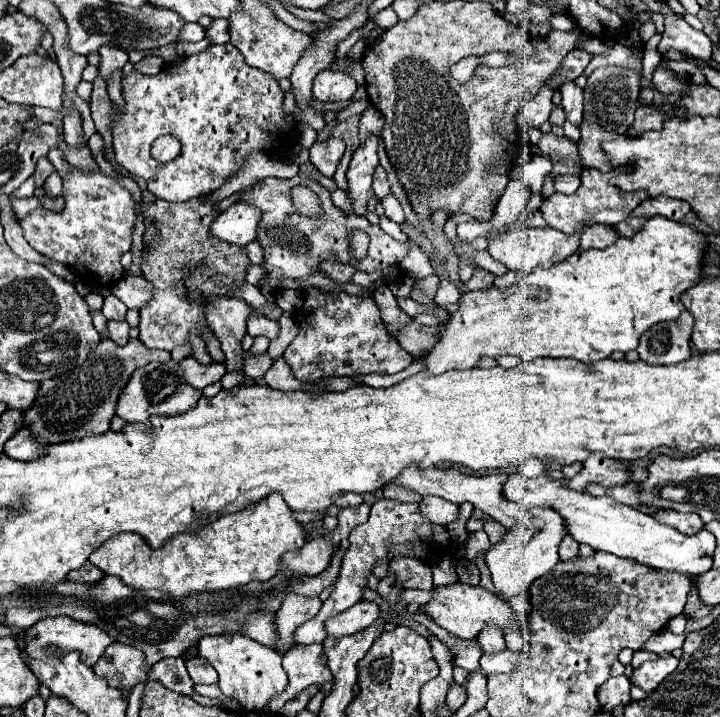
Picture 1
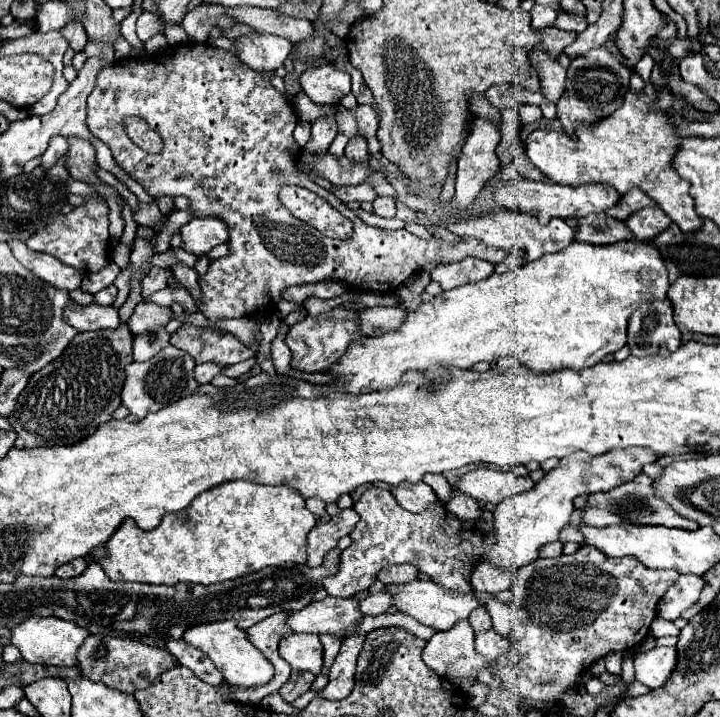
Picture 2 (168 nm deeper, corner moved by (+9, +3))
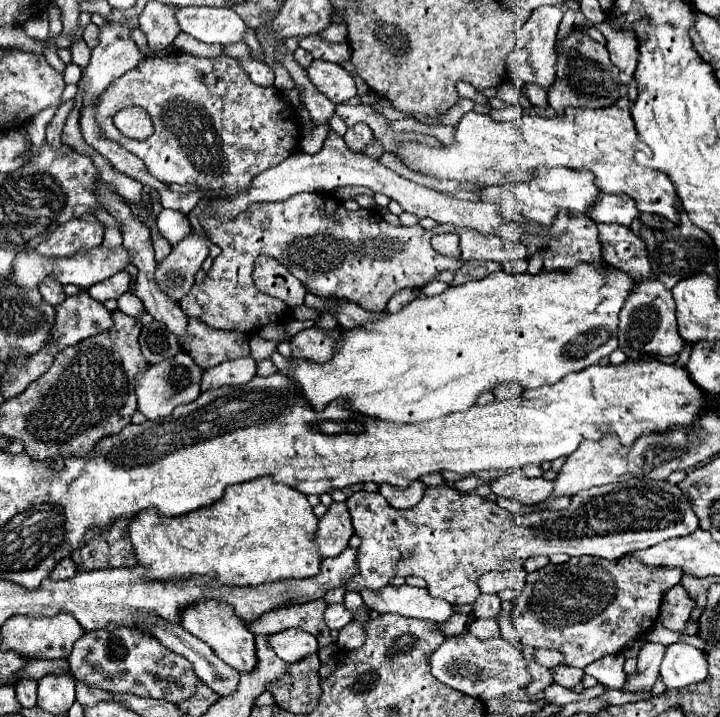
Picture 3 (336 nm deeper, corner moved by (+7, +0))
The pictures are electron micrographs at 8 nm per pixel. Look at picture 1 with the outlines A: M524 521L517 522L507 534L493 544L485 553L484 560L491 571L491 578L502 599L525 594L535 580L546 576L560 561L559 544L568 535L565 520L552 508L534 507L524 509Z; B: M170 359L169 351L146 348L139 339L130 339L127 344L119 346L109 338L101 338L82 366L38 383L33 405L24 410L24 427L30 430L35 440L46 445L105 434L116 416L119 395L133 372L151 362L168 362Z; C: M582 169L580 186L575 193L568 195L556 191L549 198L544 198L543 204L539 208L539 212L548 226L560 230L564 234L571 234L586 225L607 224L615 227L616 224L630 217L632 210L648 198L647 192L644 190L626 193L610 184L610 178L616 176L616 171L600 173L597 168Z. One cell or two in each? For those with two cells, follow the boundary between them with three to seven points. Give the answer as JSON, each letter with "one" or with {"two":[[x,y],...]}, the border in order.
{"A":"one","B":"one","C":"one"}

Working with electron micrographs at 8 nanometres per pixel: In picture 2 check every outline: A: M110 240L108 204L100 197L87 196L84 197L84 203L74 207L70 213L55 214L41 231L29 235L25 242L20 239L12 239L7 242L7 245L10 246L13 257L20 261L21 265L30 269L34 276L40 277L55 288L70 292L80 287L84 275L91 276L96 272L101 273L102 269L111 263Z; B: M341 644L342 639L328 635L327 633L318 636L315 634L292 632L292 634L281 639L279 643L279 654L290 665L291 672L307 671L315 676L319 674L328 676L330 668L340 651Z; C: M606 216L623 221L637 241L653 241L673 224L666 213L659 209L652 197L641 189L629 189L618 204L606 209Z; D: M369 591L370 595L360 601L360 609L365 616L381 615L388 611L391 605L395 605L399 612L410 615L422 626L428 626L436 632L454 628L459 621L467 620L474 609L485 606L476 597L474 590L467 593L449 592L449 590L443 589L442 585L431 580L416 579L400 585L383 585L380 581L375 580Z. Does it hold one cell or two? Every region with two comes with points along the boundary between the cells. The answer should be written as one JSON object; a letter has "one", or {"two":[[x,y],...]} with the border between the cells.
{"A":{"two":[[25,242],[32,250],[52,254],[65,264],[77,268],[84,274]]},"B":{"two":[[319,636],[317,638],[322,648],[322,665],[319,671],[321,673]]},"C":{"two":[[657,207],[643,206],[632,212],[623,222]]},"D":{"two":[[370,593],[377,590],[385,590],[393,596],[393,604]]}}

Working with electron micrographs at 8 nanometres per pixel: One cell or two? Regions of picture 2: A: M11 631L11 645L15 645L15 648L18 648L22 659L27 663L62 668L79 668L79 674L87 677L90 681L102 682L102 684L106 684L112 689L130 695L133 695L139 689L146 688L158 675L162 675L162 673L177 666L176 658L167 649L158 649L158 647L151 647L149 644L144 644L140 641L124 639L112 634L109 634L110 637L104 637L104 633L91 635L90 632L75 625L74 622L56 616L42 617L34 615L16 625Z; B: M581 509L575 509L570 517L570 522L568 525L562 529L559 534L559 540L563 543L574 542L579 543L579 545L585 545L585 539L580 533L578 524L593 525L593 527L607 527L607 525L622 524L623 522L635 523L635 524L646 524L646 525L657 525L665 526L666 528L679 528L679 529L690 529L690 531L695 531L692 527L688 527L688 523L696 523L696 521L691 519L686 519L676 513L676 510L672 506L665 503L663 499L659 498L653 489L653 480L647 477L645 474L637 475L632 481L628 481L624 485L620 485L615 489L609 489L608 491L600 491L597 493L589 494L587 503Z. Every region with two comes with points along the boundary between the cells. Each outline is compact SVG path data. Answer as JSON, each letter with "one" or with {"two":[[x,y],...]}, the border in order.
{"A":{"two":[[90,634],[77,650],[76,659],[79,667]]},"B":"one"}

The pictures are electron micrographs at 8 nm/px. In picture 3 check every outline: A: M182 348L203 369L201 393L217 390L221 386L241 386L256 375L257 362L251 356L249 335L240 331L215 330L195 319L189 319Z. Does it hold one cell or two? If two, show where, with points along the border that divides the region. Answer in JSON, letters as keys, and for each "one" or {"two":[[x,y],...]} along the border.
{"A":{"two":[[250,355],[227,359],[203,370]]}}

